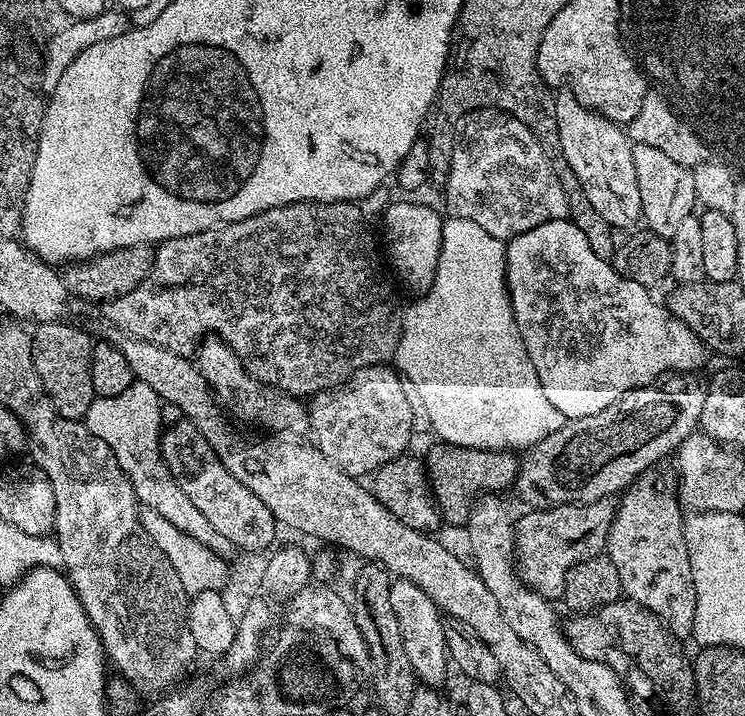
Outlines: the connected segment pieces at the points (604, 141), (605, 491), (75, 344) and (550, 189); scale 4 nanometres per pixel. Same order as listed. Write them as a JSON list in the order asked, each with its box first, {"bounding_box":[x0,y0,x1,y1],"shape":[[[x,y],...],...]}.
[{"bounding_box":[555,90,642,228],"shape":[[[567,90],[561,91],[555,102],[560,156],[568,163],[573,178],[580,183],[589,206],[612,228],[639,225],[642,198],[638,194],[638,178],[634,178],[633,143],[628,139],[627,131],[599,112],[582,106]]]},{"bounding_box":[514,374,706,510],"shape":[[[672,374],[667,378],[661,379],[655,384],[648,384],[644,388],[635,388],[624,395],[617,404],[606,406],[606,410],[602,410],[598,414],[590,414],[586,418],[578,418],[577,420],[570,420],[564,423],[558,430],[554,430],[554,434],[550,434],[546,438],[542,438],[542,442],[532,445],[523,453],[520,460],[520,469],[516,475],[516,482],[514,485],[514,492],[517,497],[525,505],[531,506],[533,509],[539,510],[541,508],[554,508],[558,504],[591,504],[594,500],[602,500],[611,497],[611,492],[620,494],[627,489],[628,485],[635,484],[641,476],[651,473],[652,467],[655,466],[659,460],[664,460],[673,455],[676,449],[679,448],[682,442],[686,442],[686,438],[690,438],[690,434],[700,428],[700,419],[702,418],[702,406],[706,403],[706,388],[699,380],[699,375],[696,374]]]},{"bounding_box":[31,323,94,421],"shape":[[[68,323],[35,325],[36,332],[31,333],[32,361],[48,399],[56,407],[56,413],[67,420],[83,421],[94,399],[90,382],[90,354],[94,340],[82,329]]]},{"bounding_box":[444,110,569,242],"shape":[[[473,110],[459,125],[458,139],[446,164],[448,181],[444,184],[444,200],[448,203],[447,211],[458,218],[470,218],[470,222],[482,226],[486,234],[494,234],[494,238],[505,242],[518,234],[526,234],[526,230],[534,230],[534,226],[542,226],[542,222],[569,219],[568,192],[556,177],[552,164],[536,135],[522,120],[499,110]]]}]

